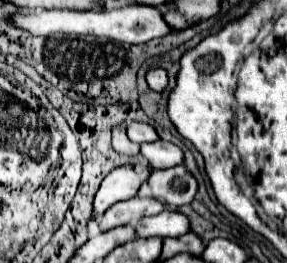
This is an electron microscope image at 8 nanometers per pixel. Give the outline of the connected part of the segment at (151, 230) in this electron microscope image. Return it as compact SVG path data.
M162 211L154 217L144 217L138 221L136 237L178 237L188 233L188 219L178 211Z

